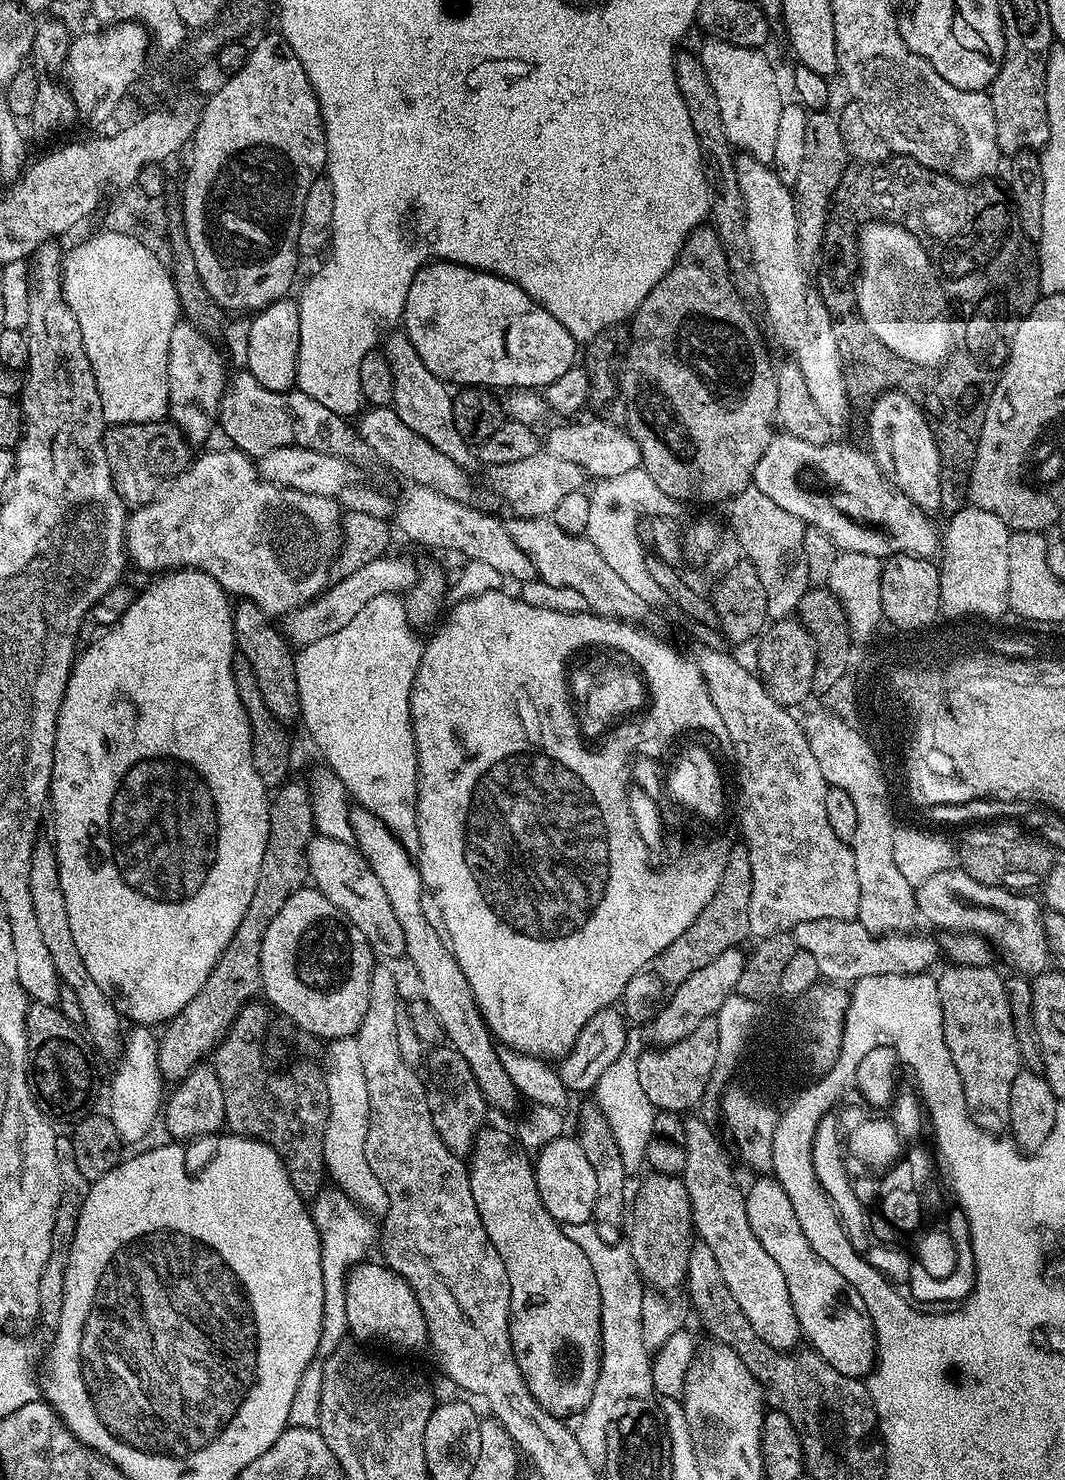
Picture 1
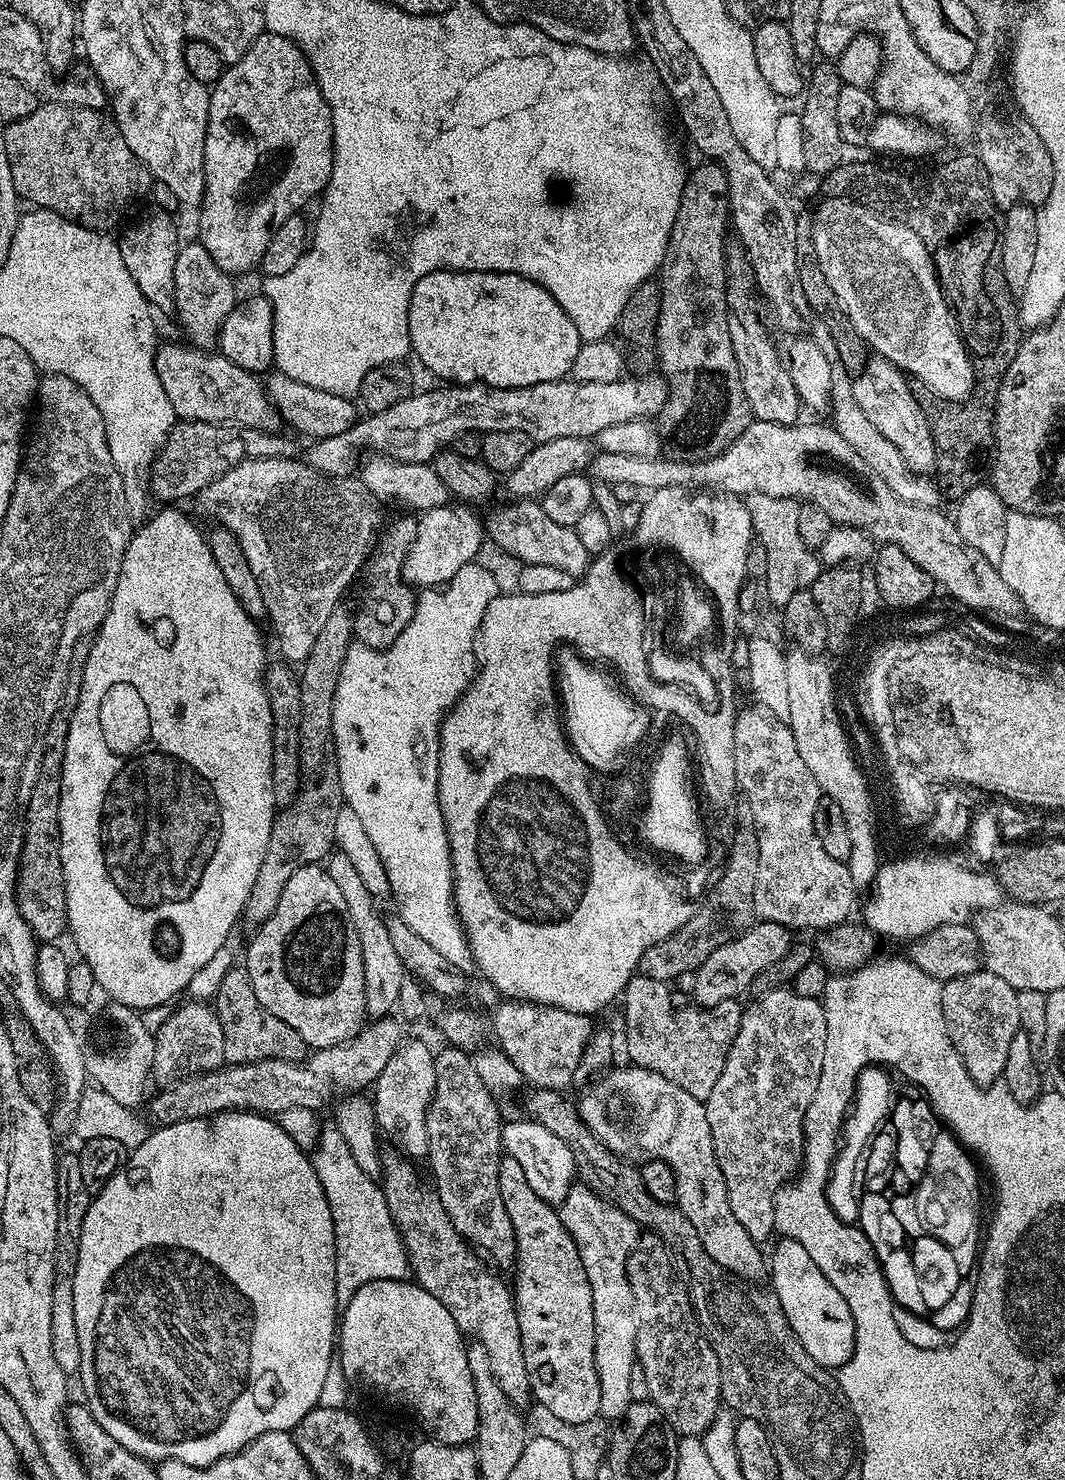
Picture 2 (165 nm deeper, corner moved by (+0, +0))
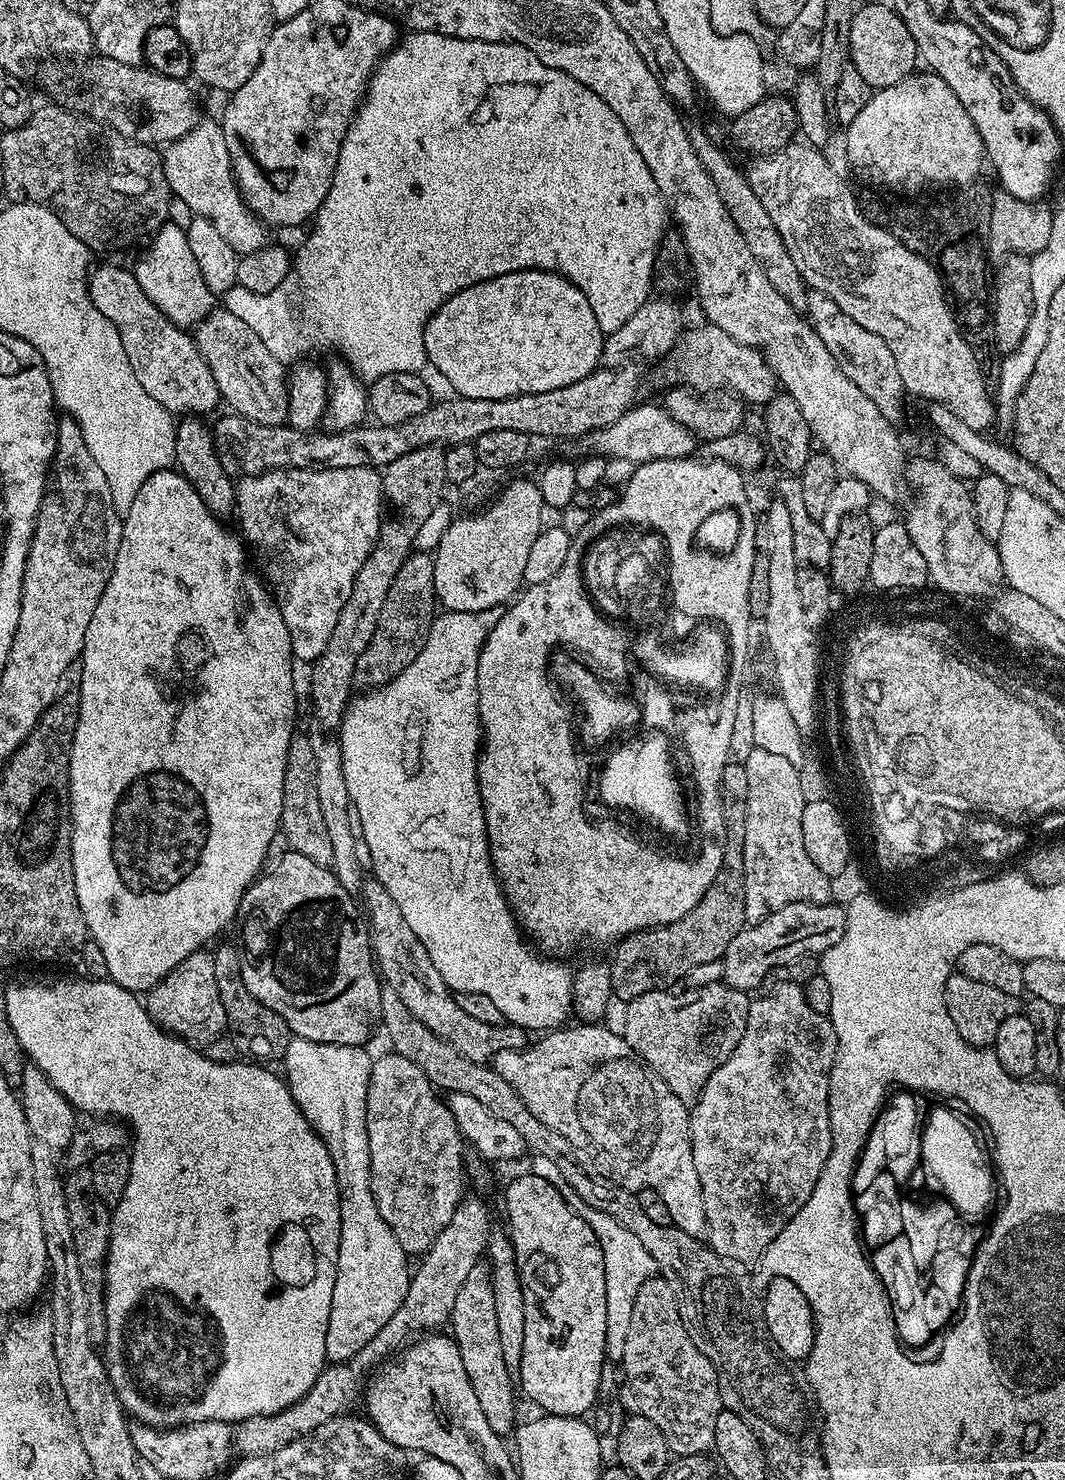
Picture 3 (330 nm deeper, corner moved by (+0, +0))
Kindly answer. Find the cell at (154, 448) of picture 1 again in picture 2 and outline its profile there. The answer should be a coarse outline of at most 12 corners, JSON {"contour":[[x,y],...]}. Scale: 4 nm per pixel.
{"contour":[[180,420],[150,488],[199,497],[241,460],[293,459],[291,435]]}

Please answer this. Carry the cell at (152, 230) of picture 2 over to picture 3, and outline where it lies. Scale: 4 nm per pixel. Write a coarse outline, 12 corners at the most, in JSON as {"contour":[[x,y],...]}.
{"contour":[[166,223],[134,265],[177,328],[213,311],[187,231]]}

